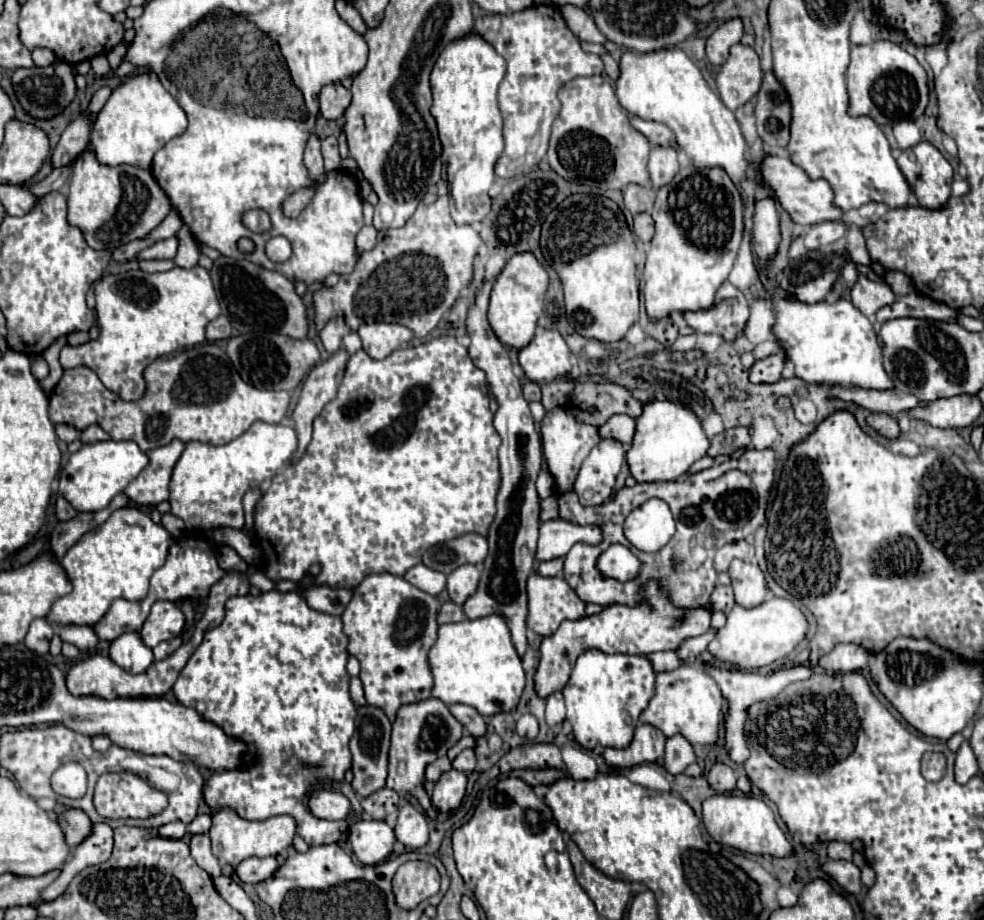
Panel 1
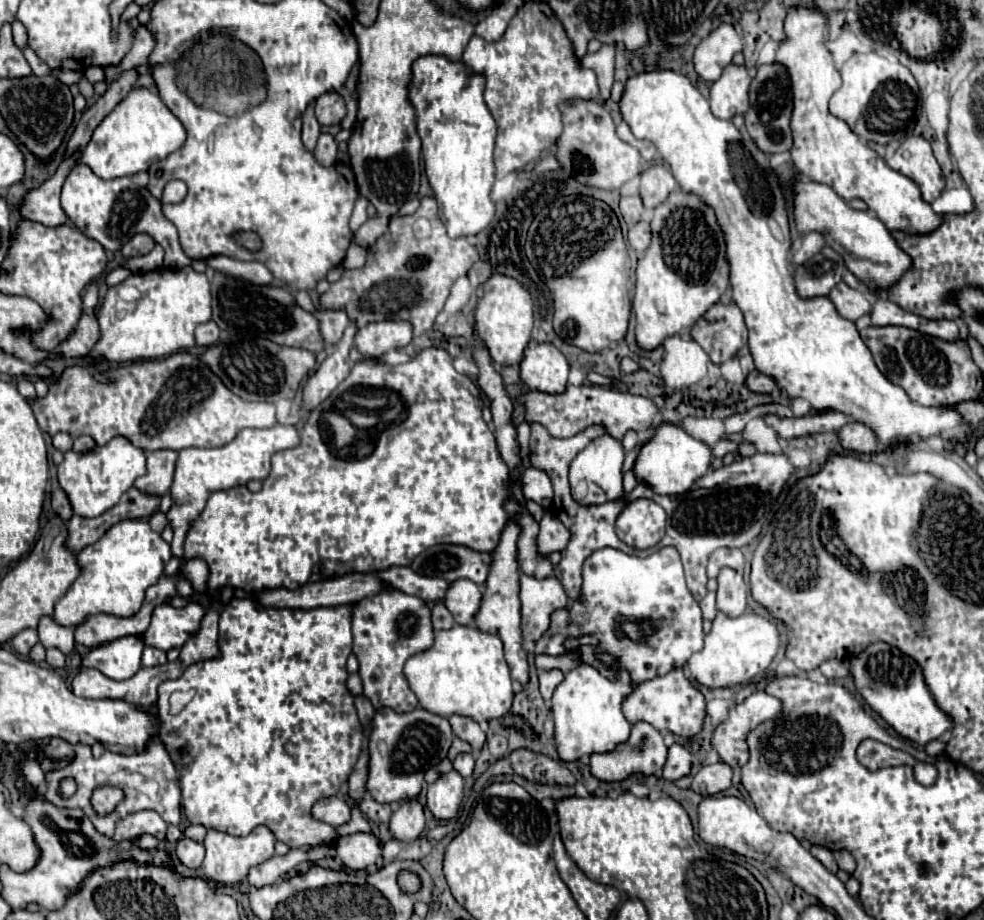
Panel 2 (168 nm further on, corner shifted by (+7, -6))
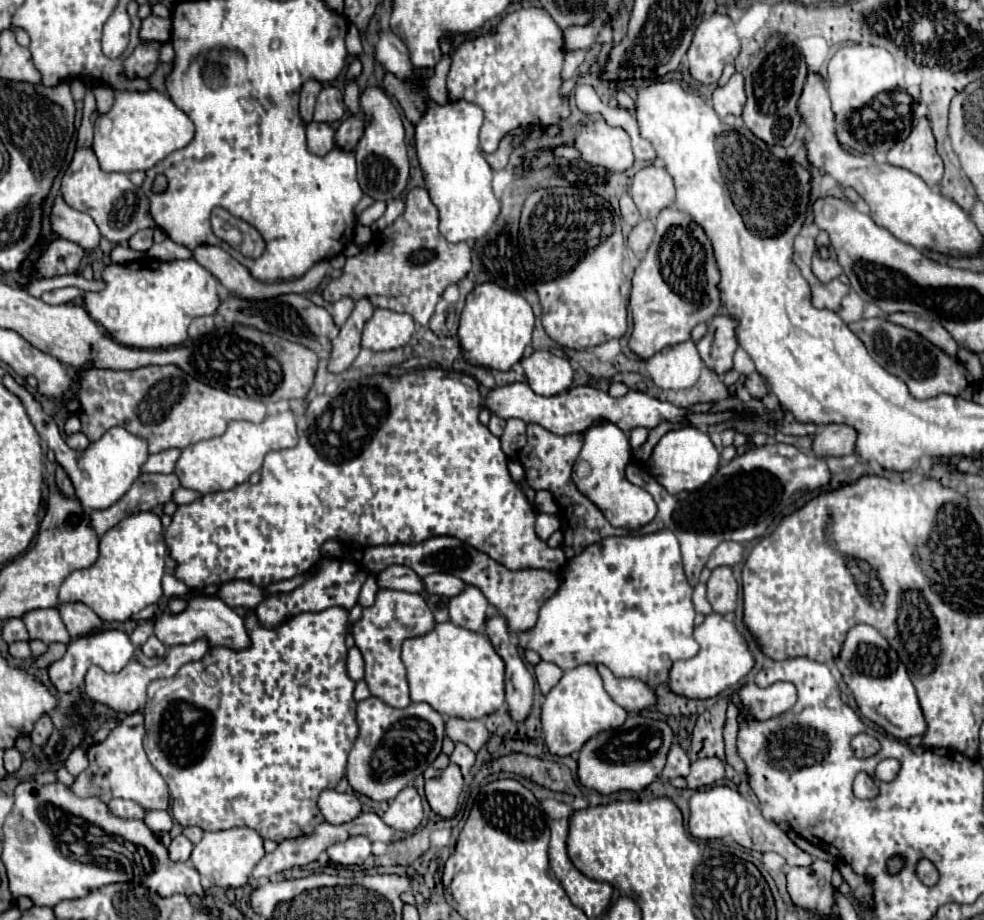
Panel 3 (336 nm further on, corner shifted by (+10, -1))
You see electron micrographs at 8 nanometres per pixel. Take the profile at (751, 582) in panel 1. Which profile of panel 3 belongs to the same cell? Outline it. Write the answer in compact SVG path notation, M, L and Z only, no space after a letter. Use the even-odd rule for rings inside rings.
M722 566L712 570L712 576L708 578L708 602L712 604L712 610L718 614L728 614L736 610L738 602L738 584L730 568Z

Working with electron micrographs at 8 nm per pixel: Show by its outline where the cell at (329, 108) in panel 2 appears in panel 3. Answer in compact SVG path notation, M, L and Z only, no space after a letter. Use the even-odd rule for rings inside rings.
M324 86L318 100L316 100L316 110L314 110L314 122L336 122L344 116L344 102L342 102L342 92L334 86Z

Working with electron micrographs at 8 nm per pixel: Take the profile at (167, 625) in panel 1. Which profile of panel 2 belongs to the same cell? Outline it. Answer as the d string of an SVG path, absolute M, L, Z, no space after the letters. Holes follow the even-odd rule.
M191 601L183 609L175 609L169 603L155 607L151 625L143 633L143 641L149 647L157 647L161 651L181 649L181 645L199 631L201 619L207 609L195 601Z

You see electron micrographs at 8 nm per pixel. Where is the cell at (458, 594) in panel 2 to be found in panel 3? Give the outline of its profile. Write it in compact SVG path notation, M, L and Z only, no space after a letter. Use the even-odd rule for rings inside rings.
M464 586L464 590L450 598L450 622L468 630L482 630L486 622L488 600L476 586Z

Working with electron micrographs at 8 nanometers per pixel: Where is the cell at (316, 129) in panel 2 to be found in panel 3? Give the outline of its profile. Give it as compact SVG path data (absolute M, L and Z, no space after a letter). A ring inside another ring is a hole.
M308 80L308 82L302 86L302 92L300 92L300 116L302 116L304 124L310 124L310 122L312 122L314 102L316 102L320 90L322 90L322 84L316 82L316 80Z

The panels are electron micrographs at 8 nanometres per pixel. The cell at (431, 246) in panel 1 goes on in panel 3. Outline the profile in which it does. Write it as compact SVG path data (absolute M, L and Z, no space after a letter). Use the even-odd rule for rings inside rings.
M412 188L406 196L404 214L398 220L394 220L390 226L386 226L382 232L378 232L366 250L346 260L342 276L332 278L328 282L328 286L322 292L322 298L326 302L338 302L344 296L352 300L368 298L374 304L374 308L390 308L394 312L408 312L414 316L416 324L426 326L446 286L460 282L468 274L468 270L470 270L470 246L466 242L456 242L456 244L448 242L438 230L438 210L430 200L428 190Z

